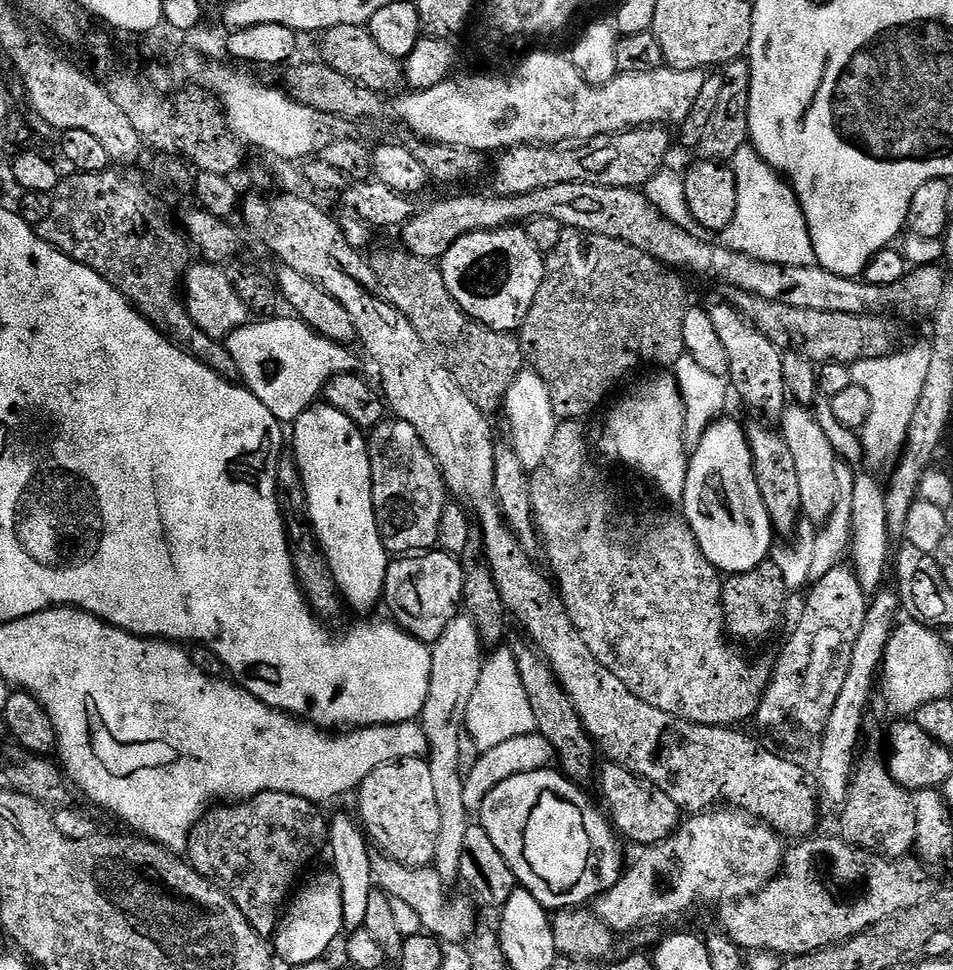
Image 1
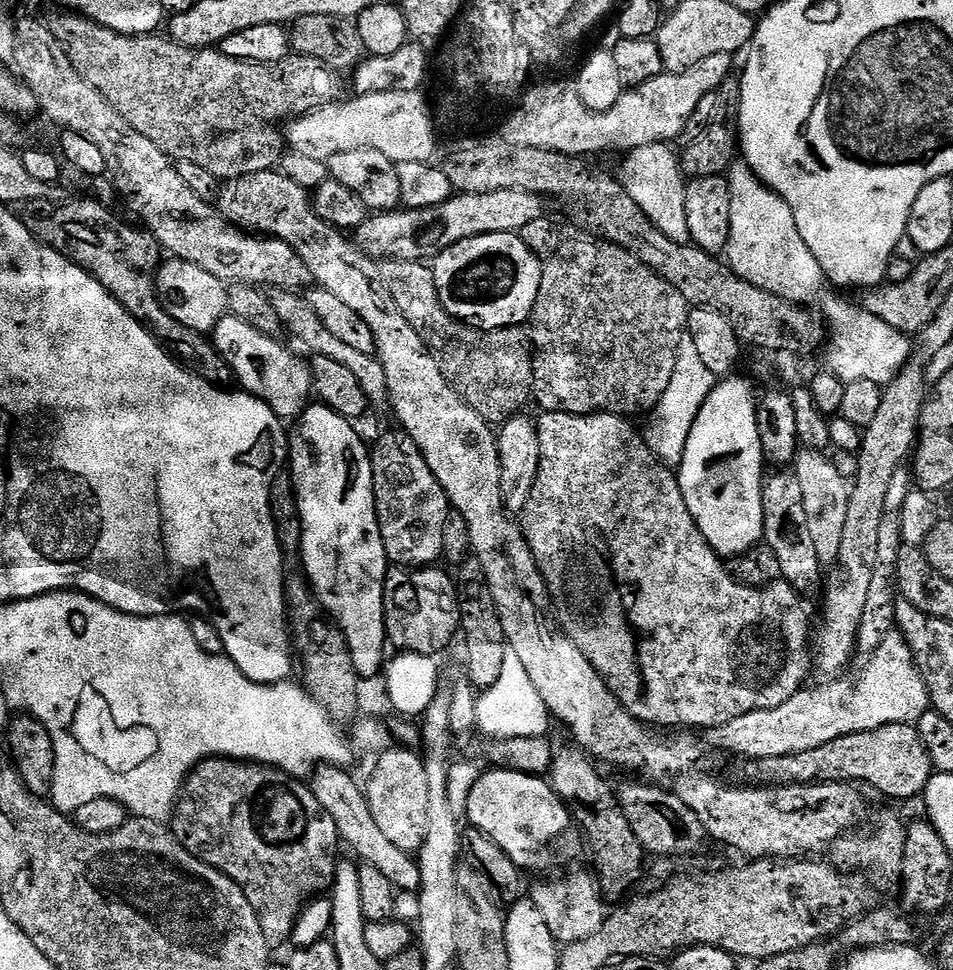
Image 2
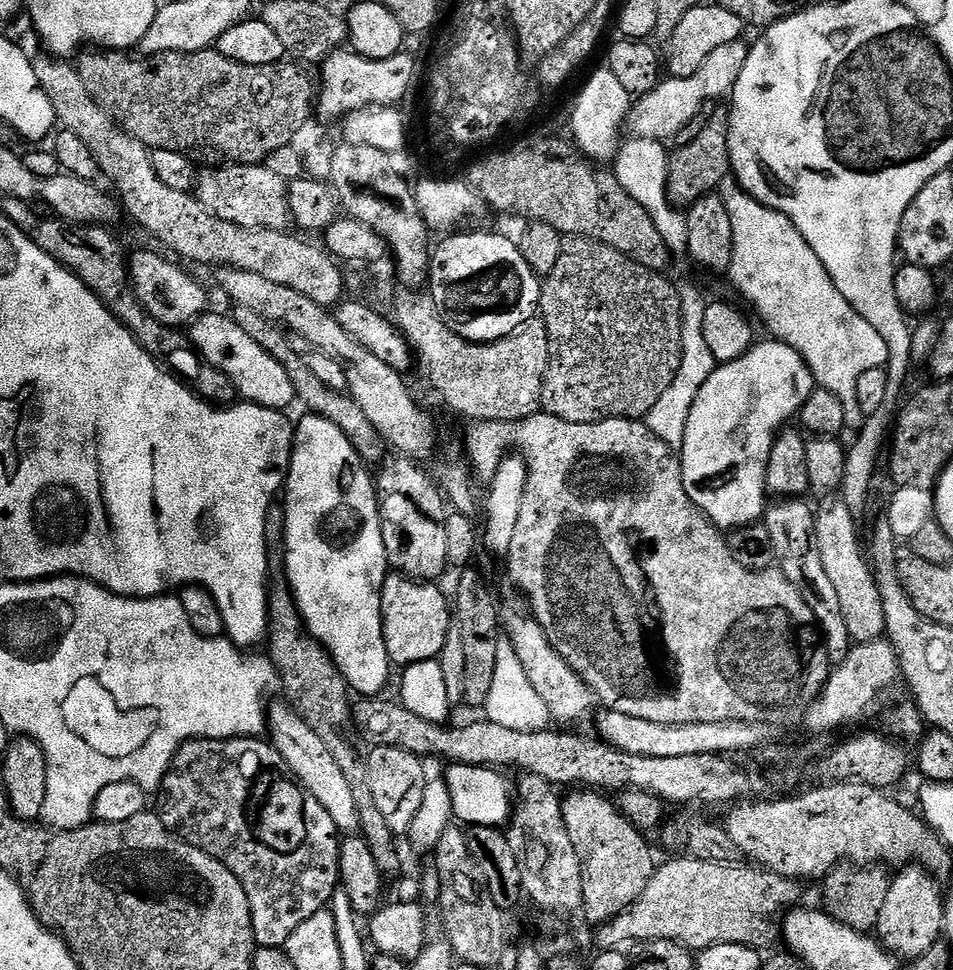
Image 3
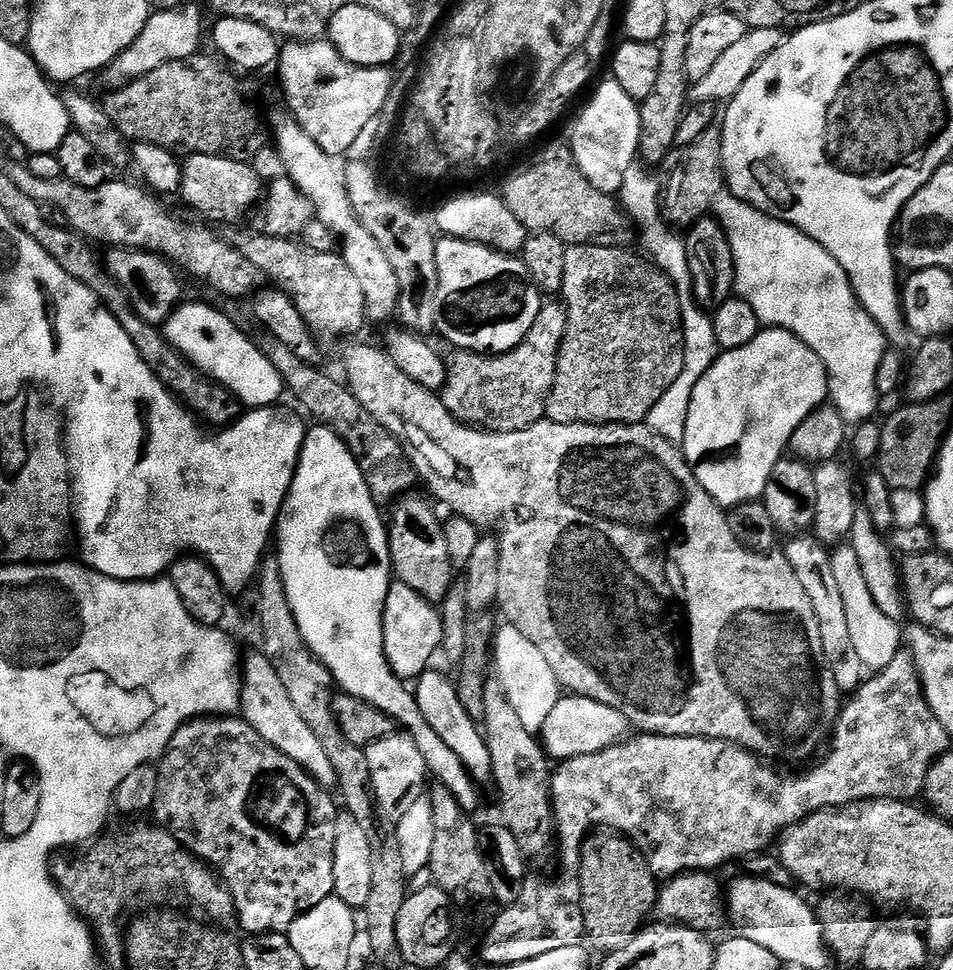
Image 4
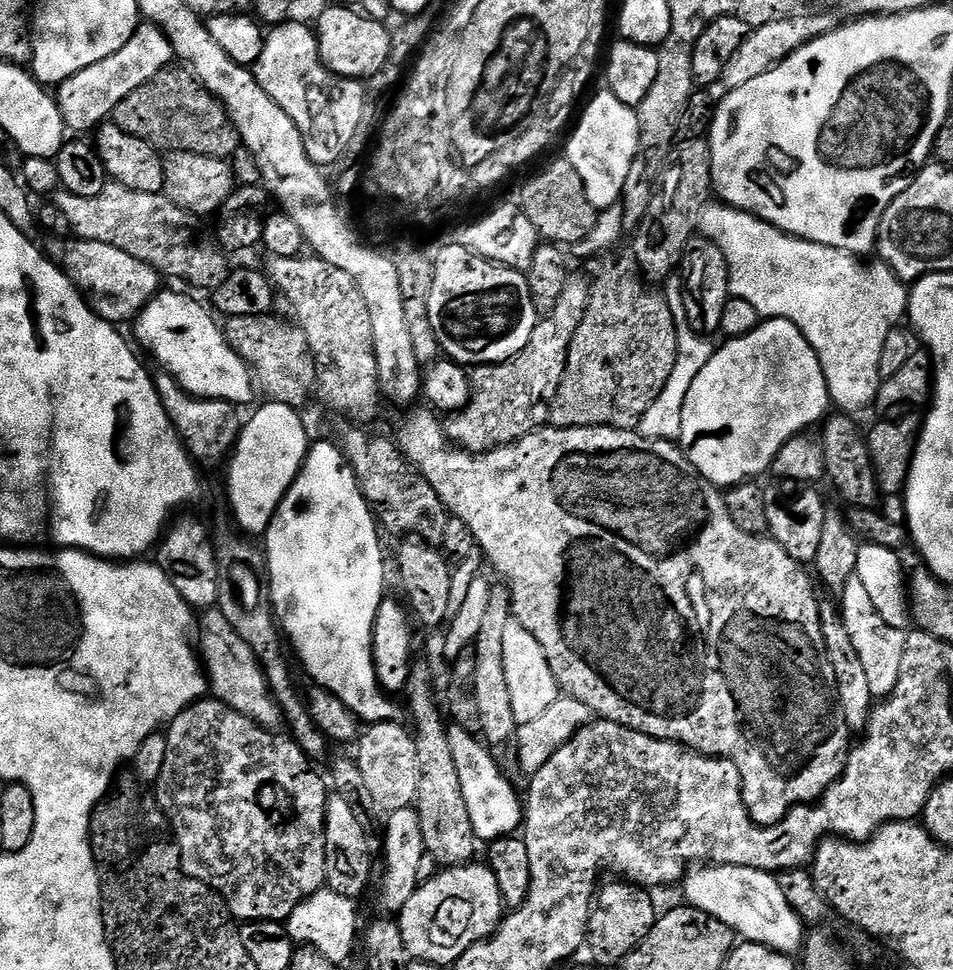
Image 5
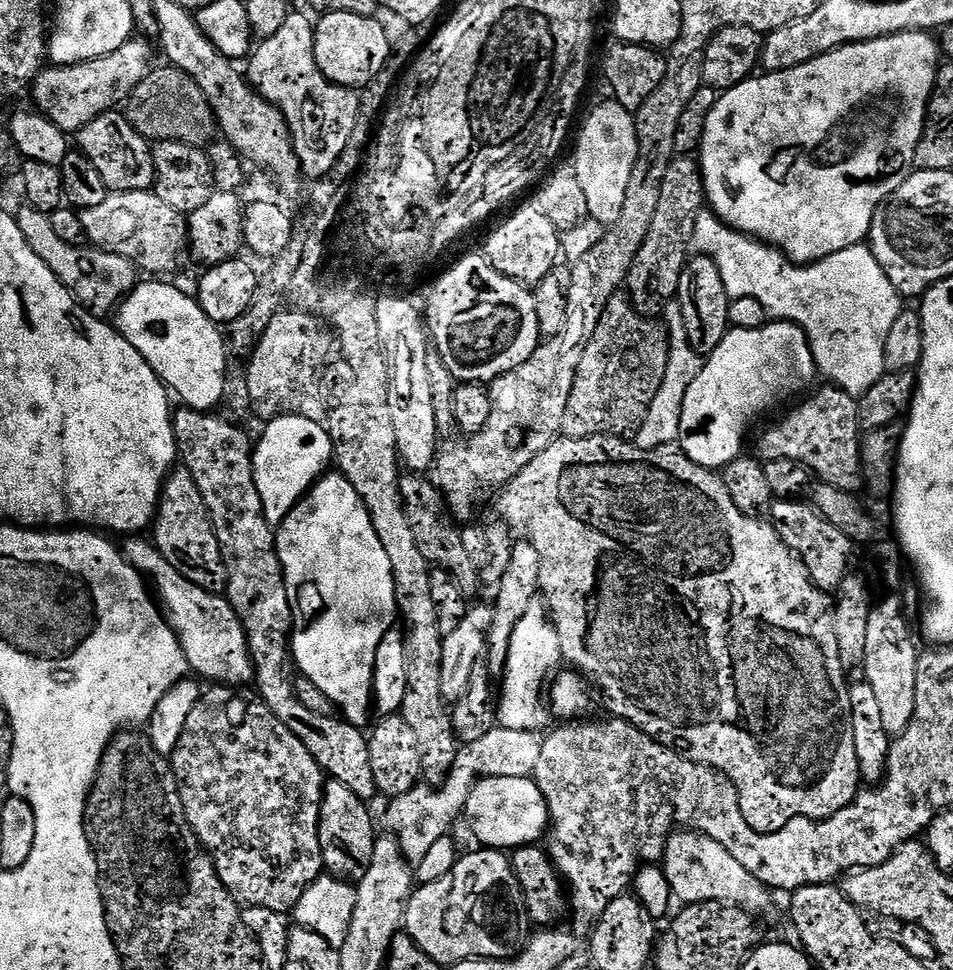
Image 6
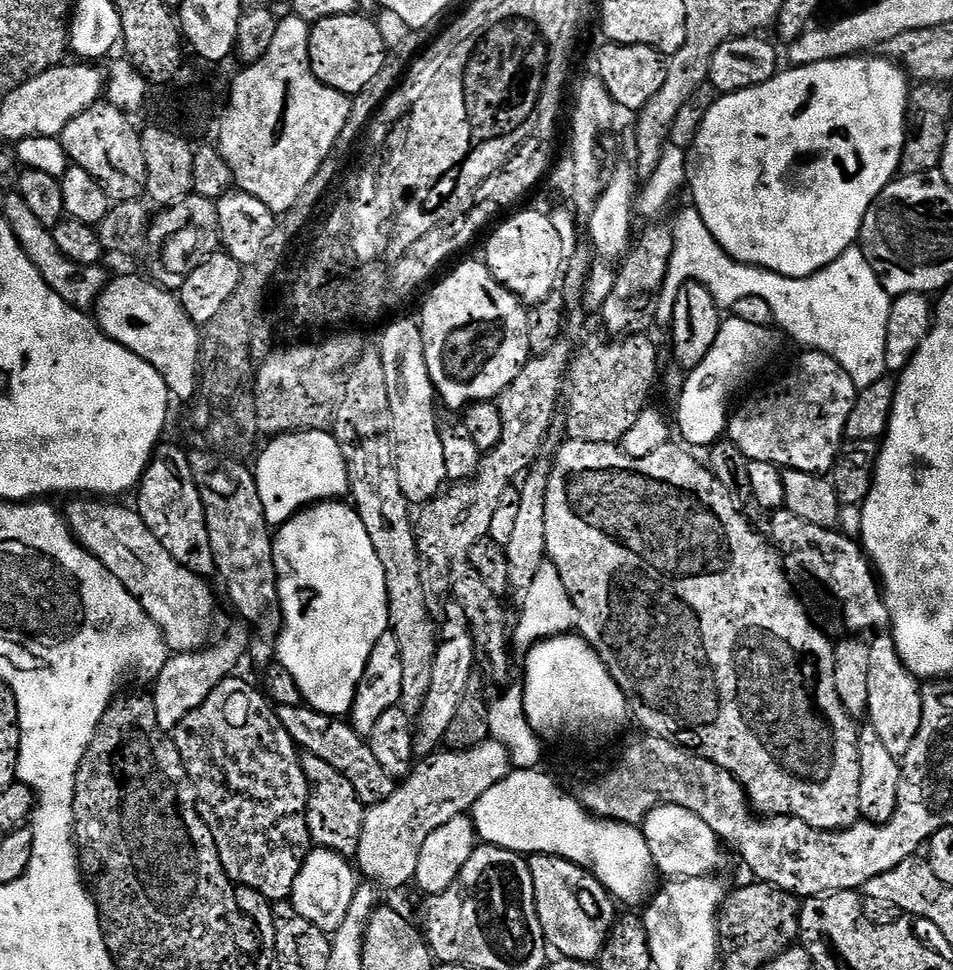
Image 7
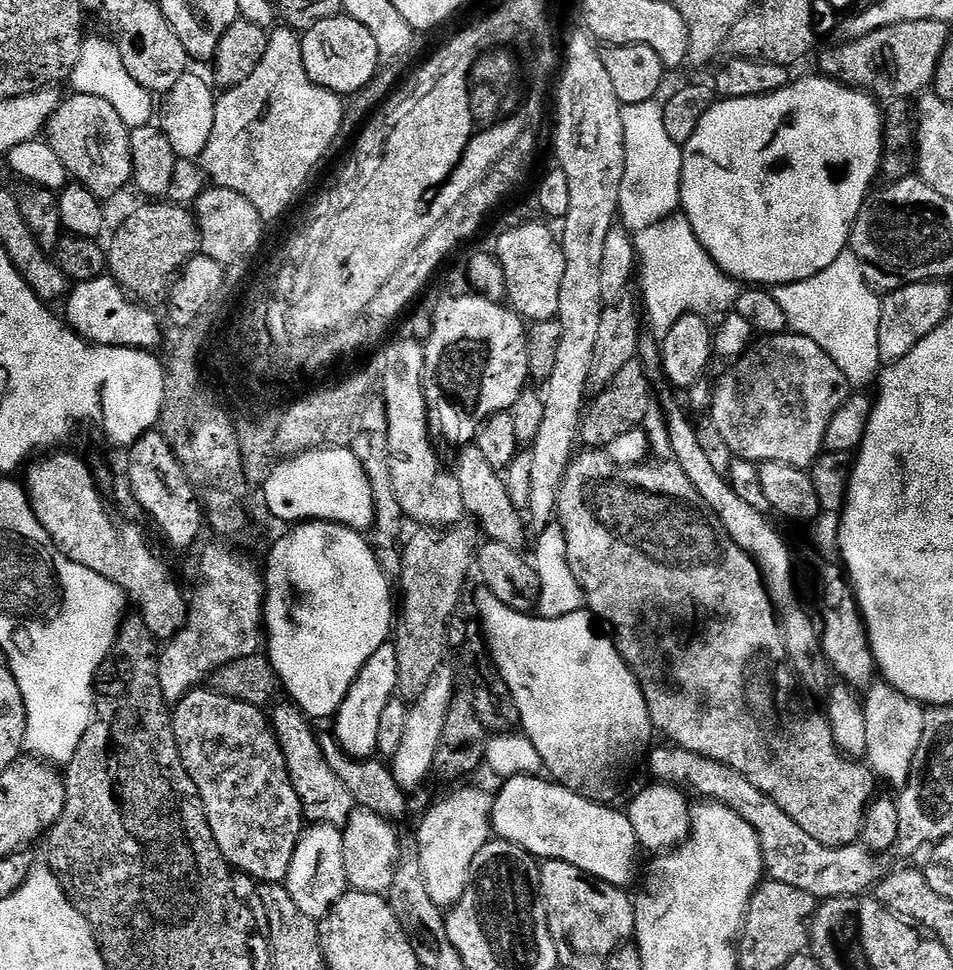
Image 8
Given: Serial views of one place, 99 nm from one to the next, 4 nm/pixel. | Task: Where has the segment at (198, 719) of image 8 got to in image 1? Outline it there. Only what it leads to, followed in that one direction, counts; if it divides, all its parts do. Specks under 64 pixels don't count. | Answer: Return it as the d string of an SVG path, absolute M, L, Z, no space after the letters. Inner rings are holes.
M263 792L249 796L247 800L209 807L188 835L187 859L198 874L217 884L238 906L238 910L246 914L257 934L265 938L275 937L282 909L297 887L300 871L319 854L320 848L322 852L325 847L328 824L326 816L324 820L320 812L323 811L306 798L285 792Z

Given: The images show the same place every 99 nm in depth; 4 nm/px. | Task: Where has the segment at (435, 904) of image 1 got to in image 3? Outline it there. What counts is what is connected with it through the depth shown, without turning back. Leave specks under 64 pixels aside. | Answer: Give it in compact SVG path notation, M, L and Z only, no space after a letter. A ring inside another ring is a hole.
M287 702L281 704L273 703L268 710L268 727L267 735L270 737L270 743L273 748L278 750L278 754L286 762L286 766L296 775L296 781L307 790L311 796L318 798L318 802L326 810L326 814L330 814L330 818L334 822L336 831L341 834L356 834L360 829L360 811L354 794L350 791L346 778L342 775L342 770L334 763L334 758L330 755L330 750L326 750L322 738L318 738L318 734L314 734L314 730L310 730L310 726L306 726L306 722L300 715L293 710L292 705Z

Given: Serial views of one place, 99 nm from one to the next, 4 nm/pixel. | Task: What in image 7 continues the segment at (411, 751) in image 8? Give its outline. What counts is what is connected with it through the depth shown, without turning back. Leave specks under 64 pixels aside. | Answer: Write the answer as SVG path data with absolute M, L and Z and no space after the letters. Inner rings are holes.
M471 635L447 637L437 647L430 691L426 694L426 702L422 706L418 723L414 728L417 757L423 758L433 755L444 744L446 730L450 730L450 722L454 722L454 714L458 714L458 702L462 702L462 698L466 694L470 674L475 668L476 655L474 654L474 642Z

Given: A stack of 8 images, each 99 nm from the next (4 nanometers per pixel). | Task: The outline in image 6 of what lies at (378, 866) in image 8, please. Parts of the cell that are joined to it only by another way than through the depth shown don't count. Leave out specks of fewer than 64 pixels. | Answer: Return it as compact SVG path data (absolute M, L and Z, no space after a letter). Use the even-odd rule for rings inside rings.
M495 727L490 734L470 742L456 753L448 777L436 787L417 786L406 794L395 797L388 808L387 831L396 837L400 846L400 855L411 867L421 864L434 842L445 839L456 819L464 816L464 807L479 780L490 776L498 778L529 778L538 766L538 754L542 754L540 732L510 730ZM428 787L428 788L424 788ZM436 788L436 789L432 789Z

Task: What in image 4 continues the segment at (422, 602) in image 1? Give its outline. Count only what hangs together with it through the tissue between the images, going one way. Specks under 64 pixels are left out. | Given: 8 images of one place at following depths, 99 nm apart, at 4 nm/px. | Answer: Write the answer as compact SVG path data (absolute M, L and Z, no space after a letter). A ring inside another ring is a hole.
M393 582L388 588L386 594L386 602L384 603L384 617L382 618L382 642L384 643L384 653L386 654L386 662L390 666L390 670L397 676L399 680L405 682L415 682L419 680L423 672L429 671L432 659L437 658L441 651L443 642L443 626L441 618L441 609L435 603L426 598L422 598L422 594L418 594L418 590L410 590L410 586L399 582Z

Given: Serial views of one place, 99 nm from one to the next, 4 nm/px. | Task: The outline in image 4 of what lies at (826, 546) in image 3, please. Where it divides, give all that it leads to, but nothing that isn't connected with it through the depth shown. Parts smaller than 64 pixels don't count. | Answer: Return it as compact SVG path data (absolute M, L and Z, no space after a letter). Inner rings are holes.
M840 546L831 553L835 581L838 582L839 593L842 594L843 609L846 610L847 625L850 628L851 641L865 669L869 673L880 672L902 651L902 628L894 619L888 618L870 594L866 579L862 575L858 557L849 546Z

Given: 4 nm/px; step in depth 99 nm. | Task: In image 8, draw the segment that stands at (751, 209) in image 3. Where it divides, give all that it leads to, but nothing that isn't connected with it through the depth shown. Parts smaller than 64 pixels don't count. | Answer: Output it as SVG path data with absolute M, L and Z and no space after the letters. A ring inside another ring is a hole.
M667 216L662 222L654 222L654 226L646 226L646 230L635 233L634 243L644 306L648 310L646 320L652 323L650 332L657 340L663 342L666 334L670 334L670 326L691 312L713 318L735 309L742 291L741 281L720 269L696 236L687 216ZM846 250L838 254L838 258L814 278L779 285L774 295L782 310L786 310L789 329L814 338L814 342L818 342L818 346L822 346L822 350L826 350L826 354L838 362L849 385L864 390L867 384L877 383L882 371L878 348L882 300L855 252Z

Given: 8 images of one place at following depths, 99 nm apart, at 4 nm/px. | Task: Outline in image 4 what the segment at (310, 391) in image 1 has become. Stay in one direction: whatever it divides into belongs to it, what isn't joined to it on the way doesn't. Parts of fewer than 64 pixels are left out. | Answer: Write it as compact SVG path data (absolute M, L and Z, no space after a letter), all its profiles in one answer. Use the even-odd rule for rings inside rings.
M203 302L181 303L162 325L165 338L199 372L230 389L241 405L252 410L279 405L280 395L285 395L286 389L278 370L274 370L274 362L266 358L255 339L251 340L241 330L226 314Z

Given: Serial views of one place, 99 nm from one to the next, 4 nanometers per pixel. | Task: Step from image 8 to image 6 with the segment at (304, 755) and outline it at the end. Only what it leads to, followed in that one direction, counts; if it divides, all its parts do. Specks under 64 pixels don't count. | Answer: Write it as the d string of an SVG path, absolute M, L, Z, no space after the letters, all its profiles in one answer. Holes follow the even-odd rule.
M329 779L324 786L324 797L320 803L320 849L324 867L337 880L359 882L370 866L378 831L372 825L372 816L368 813L369 805L342 782Z

